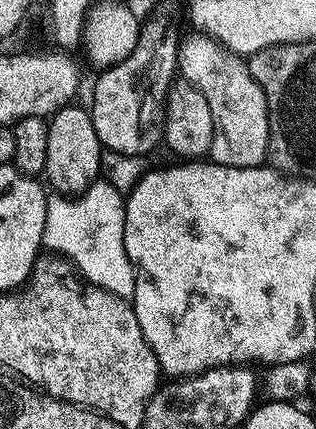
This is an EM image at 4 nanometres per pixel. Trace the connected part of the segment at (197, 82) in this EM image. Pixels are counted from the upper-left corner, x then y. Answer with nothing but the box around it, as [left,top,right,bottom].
[178,35,270,167]

